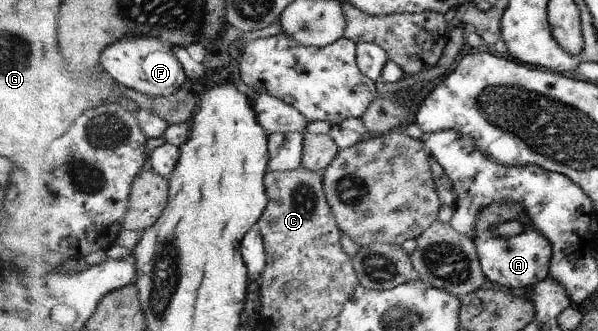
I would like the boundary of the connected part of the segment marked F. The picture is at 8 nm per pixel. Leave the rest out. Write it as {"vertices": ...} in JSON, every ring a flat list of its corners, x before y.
{"vertices":[[129,36,109,46,102,57,102,65,117,82,149,96,168,97,179,92,189,80,183,62,171,45,151,36]]}

